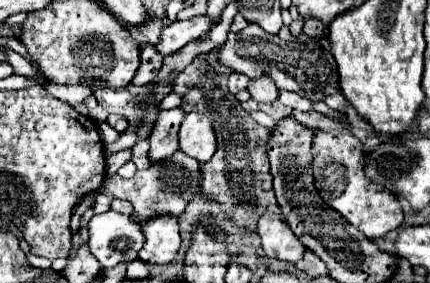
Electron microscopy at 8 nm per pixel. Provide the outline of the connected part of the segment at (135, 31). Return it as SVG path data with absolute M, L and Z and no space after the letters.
M148 18L148 22L144 22L142 26L136 26L136 28L126 28L130 32L130 36L134 40L138 40L138 44L152 44L156 46L160 42L160 34L162 34L162 28L166 26L168 22L164 18Z

